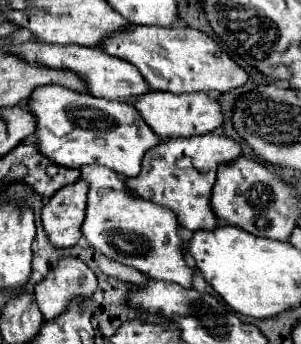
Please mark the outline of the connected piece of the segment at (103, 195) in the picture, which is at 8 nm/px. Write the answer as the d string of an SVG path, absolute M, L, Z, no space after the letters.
M88 165L80 167L80 179L88 183L86 217L80 231L92 249L138 269L146 277L190 287L192 269L182 257L182 239L178 237L178 221L172 211L128 193L124 177L116 175L116 171Z

